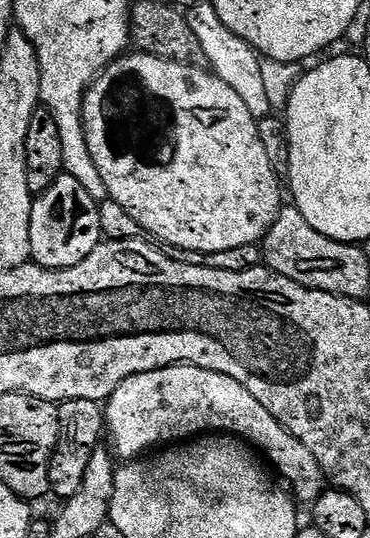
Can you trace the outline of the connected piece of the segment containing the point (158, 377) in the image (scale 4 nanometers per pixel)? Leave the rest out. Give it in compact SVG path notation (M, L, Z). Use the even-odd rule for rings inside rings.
M172 364L170 368L127 378L103 407L107 440L118 461L136 460L150 450L188 442L202 434L232 434L256 449L267 464L269 459L268 467L286 480L284 483L302 505L312 505L326 487L327 481L310 451L227 374L215 374L190 364Z

